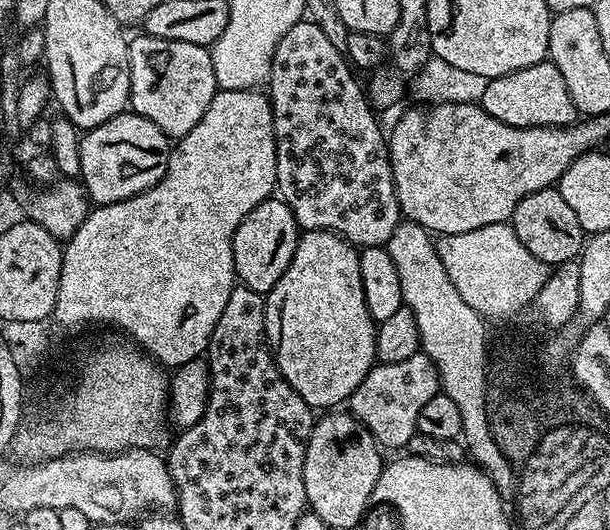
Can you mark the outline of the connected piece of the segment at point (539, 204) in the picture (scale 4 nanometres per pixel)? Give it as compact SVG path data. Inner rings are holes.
M558 188L542 189L533 195L525 195L517 203L509 224L515 229L518 239L537 257L550 267L556 267L566 261L574 261L583 252L585 234L577 215L565 203Z

